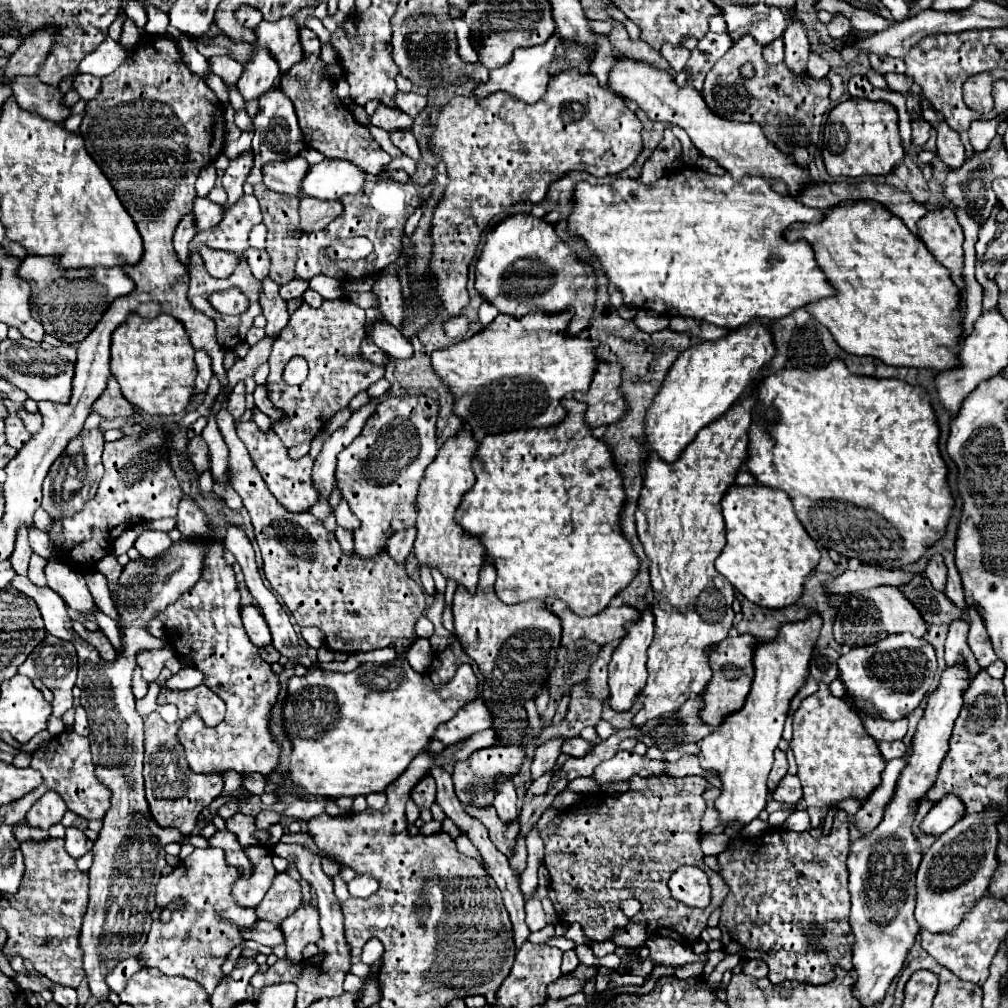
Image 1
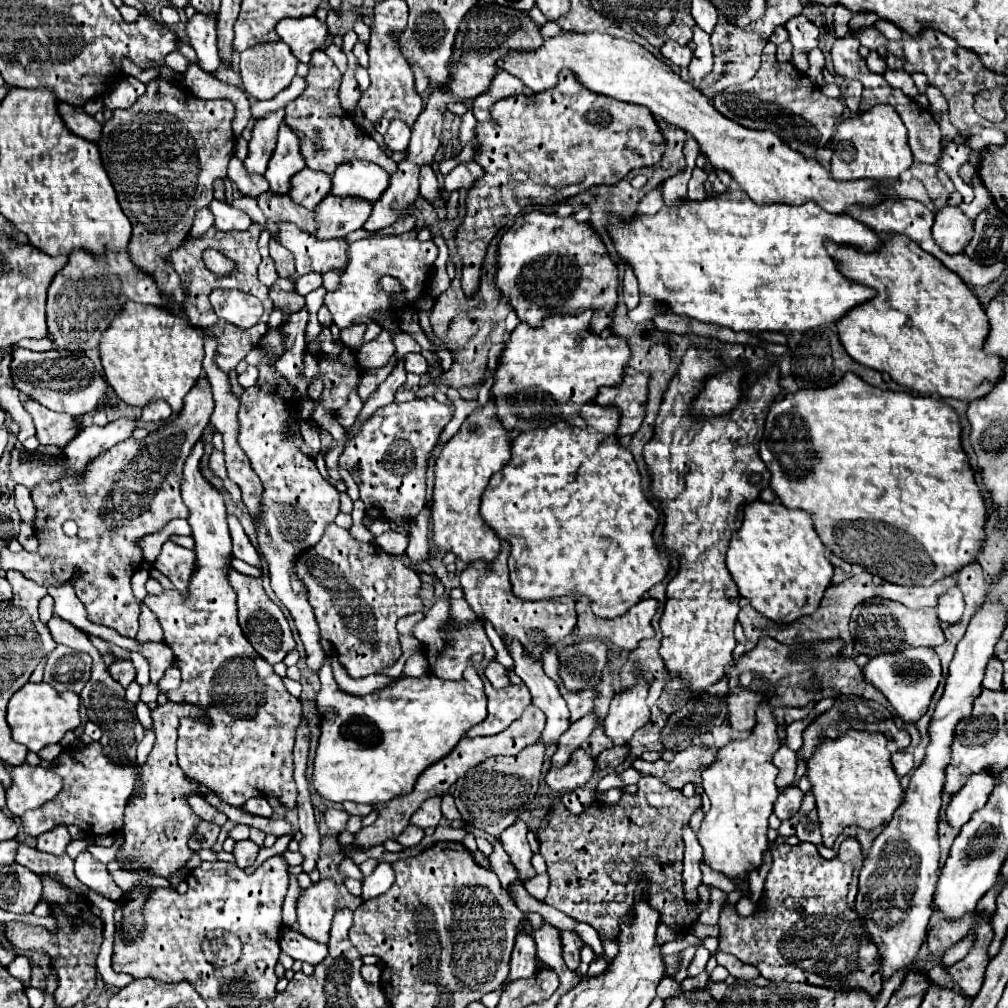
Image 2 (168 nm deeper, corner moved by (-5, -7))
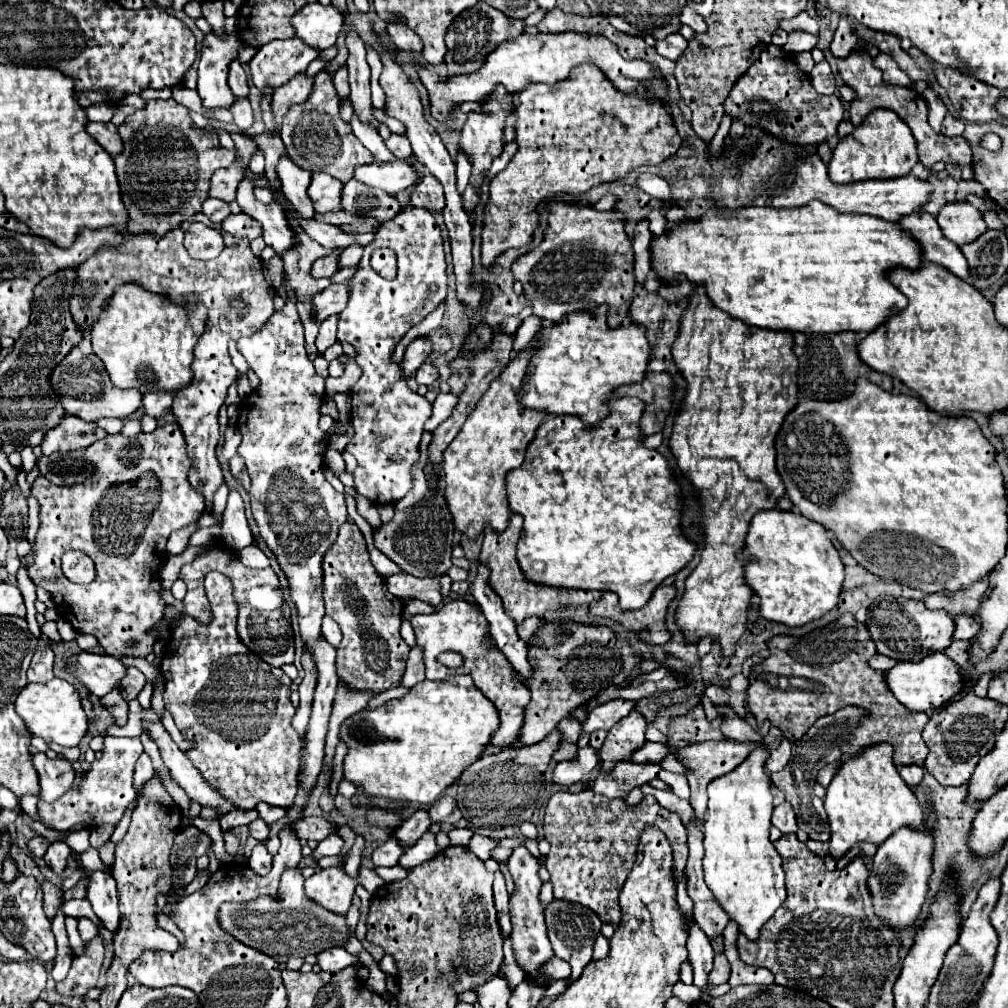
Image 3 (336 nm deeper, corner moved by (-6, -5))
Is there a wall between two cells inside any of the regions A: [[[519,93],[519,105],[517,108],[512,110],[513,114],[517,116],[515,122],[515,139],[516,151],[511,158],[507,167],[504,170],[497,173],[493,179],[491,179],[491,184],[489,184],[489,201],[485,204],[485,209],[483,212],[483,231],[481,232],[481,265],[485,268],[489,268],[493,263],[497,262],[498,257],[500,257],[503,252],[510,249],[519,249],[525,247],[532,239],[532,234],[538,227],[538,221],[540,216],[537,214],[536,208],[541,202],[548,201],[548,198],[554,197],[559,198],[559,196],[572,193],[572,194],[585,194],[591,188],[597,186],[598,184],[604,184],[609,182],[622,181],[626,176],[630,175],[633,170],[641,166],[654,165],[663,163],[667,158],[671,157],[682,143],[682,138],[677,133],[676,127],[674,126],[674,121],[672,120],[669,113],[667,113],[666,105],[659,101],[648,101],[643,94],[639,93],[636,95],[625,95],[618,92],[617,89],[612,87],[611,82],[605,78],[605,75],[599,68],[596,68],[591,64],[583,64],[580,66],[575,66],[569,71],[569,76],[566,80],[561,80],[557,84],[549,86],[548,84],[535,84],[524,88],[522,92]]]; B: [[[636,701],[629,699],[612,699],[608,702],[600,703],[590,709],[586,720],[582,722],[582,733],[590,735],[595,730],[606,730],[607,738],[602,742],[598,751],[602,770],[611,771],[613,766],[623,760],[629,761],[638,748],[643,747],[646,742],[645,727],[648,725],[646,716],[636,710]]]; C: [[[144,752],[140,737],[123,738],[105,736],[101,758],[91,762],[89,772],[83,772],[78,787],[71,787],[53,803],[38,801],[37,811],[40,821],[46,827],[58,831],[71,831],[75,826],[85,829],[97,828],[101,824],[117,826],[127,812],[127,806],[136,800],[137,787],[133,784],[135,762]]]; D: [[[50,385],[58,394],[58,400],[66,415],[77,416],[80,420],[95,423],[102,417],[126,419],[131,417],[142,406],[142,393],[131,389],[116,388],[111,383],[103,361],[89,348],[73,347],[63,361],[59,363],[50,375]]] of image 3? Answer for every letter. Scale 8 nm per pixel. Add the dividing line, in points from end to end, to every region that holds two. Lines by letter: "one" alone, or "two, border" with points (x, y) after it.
A: one
B: two, border (634, 709), (620, 718), (607, 731)
C: one
D: one

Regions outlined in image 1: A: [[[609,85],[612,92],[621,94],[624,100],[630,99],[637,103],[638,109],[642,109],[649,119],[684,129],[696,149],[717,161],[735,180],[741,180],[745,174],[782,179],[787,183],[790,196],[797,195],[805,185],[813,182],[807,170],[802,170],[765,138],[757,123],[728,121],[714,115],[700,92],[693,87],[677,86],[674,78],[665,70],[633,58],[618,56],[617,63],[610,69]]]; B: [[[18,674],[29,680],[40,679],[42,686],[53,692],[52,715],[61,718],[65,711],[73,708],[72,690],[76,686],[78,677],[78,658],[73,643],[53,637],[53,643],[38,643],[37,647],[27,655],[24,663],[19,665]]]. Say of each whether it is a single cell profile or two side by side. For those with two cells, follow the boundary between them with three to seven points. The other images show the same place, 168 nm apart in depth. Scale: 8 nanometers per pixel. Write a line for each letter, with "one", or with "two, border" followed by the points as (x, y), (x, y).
A: one
B: one

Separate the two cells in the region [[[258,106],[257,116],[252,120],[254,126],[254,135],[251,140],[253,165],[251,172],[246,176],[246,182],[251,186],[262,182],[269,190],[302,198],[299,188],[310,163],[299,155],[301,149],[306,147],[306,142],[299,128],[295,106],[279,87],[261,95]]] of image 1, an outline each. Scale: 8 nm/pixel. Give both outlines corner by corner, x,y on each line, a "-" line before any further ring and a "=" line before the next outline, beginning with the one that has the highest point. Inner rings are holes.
279,87
259,97
257,116
252,120
254,135
251,140
253,165
251,172
246,176
246,182
255,186
262,182
262,166
270,161
290,159
306,147
306,142
299,128
295,106
291,99
=
299,154
290,159
264,163
262,166
262,183
269,190
302,198
299,188
309,167
310,163

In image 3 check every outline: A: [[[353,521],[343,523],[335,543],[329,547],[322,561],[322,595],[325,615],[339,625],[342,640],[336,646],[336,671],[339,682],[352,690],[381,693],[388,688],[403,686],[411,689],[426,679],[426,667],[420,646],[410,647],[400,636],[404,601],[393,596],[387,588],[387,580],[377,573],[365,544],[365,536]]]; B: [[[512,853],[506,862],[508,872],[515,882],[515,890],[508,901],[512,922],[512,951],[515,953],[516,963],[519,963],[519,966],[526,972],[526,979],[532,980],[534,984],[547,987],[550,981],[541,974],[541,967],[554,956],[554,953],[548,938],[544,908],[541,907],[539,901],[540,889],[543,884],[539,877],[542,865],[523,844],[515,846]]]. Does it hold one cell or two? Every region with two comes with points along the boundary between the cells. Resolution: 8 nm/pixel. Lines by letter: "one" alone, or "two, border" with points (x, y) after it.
A: two, border (410, 647), (399, 682), (400, 685)
B: one

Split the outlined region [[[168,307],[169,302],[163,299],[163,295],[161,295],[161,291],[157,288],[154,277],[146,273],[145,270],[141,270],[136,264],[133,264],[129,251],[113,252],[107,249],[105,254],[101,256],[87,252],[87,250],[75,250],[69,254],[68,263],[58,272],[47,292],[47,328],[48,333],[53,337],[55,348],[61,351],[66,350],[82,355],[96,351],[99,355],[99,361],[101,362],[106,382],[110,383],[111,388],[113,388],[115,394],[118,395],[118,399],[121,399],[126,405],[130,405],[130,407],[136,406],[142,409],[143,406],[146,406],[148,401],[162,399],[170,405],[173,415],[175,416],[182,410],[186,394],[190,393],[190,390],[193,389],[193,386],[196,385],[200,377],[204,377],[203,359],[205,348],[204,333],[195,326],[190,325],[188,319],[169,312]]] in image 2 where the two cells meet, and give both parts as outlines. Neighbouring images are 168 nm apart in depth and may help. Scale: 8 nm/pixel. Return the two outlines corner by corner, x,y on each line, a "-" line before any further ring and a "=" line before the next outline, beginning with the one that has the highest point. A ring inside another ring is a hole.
107,249
103,256
87,250
71,252
68,263
58,272
47,292
47,328
55,348
82,355
96,351
110,321
118,315
125,302
132,299
139,304
169,307
154,277
133,264
129,251
=
125,302
114,320
102,333
96,352
106,382
118,399
130,407
143,408
154,399
165,400
173,415
183,408
184,397
204,377
204,333
190,325
188,319
169,312
169,309

